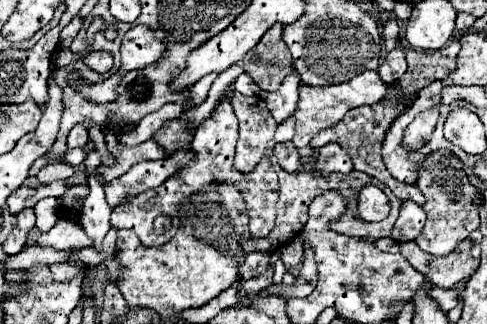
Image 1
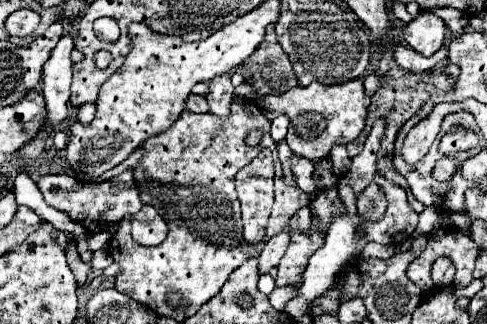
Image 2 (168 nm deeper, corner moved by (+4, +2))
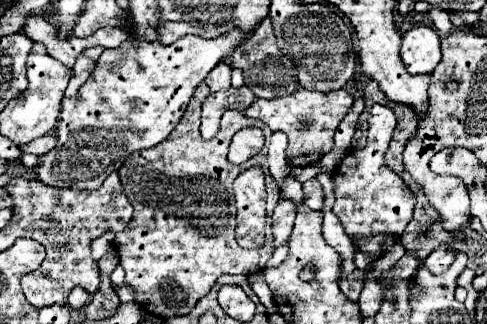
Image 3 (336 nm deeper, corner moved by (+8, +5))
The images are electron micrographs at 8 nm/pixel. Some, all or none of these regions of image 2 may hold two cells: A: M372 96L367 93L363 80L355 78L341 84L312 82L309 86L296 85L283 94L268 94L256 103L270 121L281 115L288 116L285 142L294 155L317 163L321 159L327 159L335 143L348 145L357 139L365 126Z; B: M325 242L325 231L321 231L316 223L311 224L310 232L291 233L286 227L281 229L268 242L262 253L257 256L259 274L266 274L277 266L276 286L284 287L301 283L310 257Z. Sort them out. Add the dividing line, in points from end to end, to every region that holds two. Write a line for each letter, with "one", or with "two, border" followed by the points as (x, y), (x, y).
A: one
B: two, border (291, 233), (286, 249), (277, 263), (277, 267)

